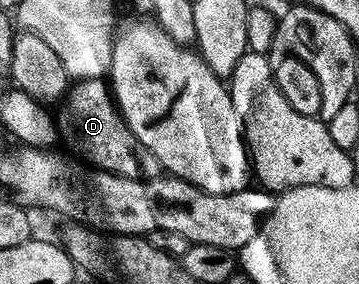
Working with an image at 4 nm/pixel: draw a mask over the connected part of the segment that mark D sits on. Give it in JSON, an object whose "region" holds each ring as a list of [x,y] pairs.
{"region":[[[104,78],[79,79],[64,95],[60,108],[60,118],[58,114],[59,133],[62,135],[63,141],[65,138],[85,158],[85,160],[83,159],[85,163],[91,164],[95,169],[105,170],[123,178],[139,178],[143,176],[145,179],[151,180],[161,173],[160,161],[130,132],[130,128],[116,108],[109,83]]]}

